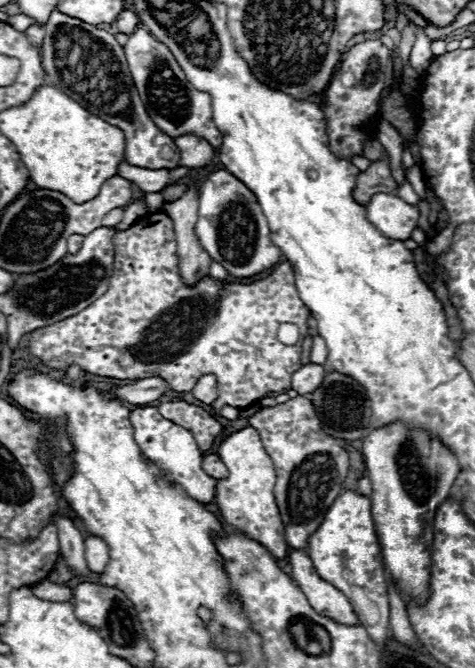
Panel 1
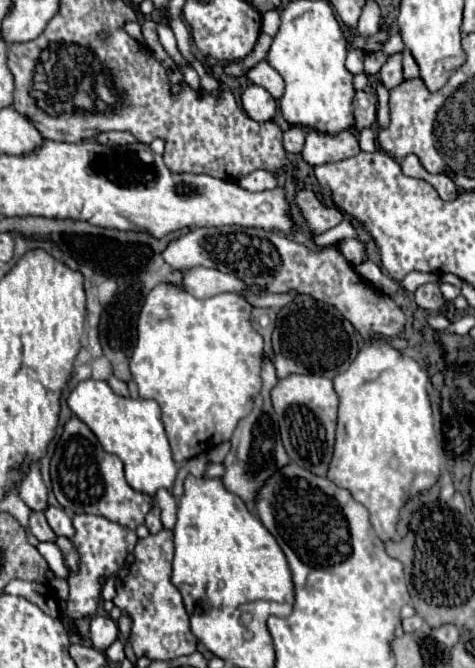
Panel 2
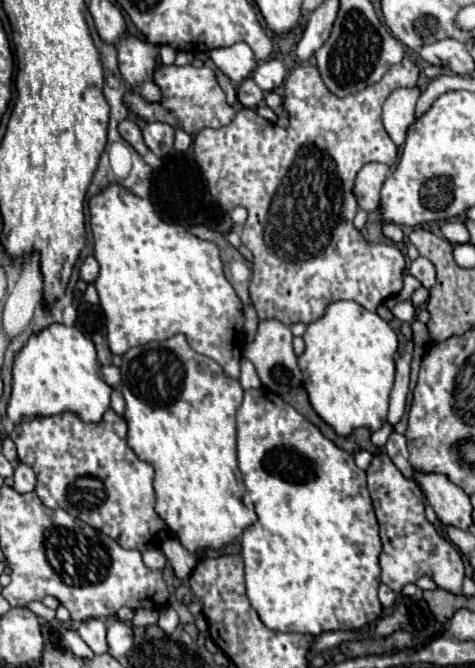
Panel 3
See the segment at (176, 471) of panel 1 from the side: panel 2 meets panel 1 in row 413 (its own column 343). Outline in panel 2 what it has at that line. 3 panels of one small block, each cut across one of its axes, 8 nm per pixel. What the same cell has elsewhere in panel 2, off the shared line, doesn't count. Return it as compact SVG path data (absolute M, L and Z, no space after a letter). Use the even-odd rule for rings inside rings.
M308 130L306 142L304 142L304 148L302 148L302 158L310 166L318 166L318 164L350 158L358 152L360 152L358 140L348 130L344 130L336 136L330 136L330 134L324 134L324 132L318 132L318 130Z

